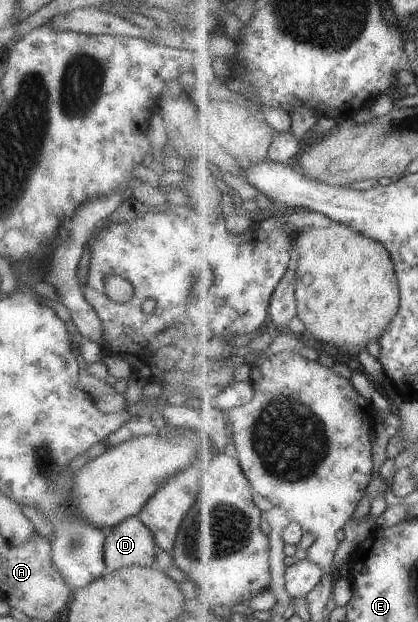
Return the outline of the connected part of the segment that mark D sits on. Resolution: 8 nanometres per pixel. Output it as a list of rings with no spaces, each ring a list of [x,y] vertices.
[[[136,516],[110,527],[102,546],[105,572],[121,567],[154,566],[155,541],[151,531]]]

